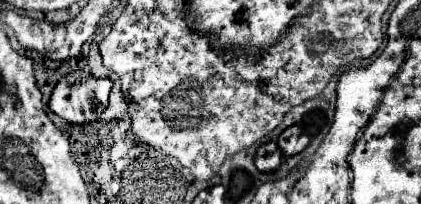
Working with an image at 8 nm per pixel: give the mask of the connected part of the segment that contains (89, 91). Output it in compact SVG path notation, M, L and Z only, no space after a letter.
M75 70L57 82L49 108L71 124L93 122L107 108L111 86L109 78L93 78L85 70Z

